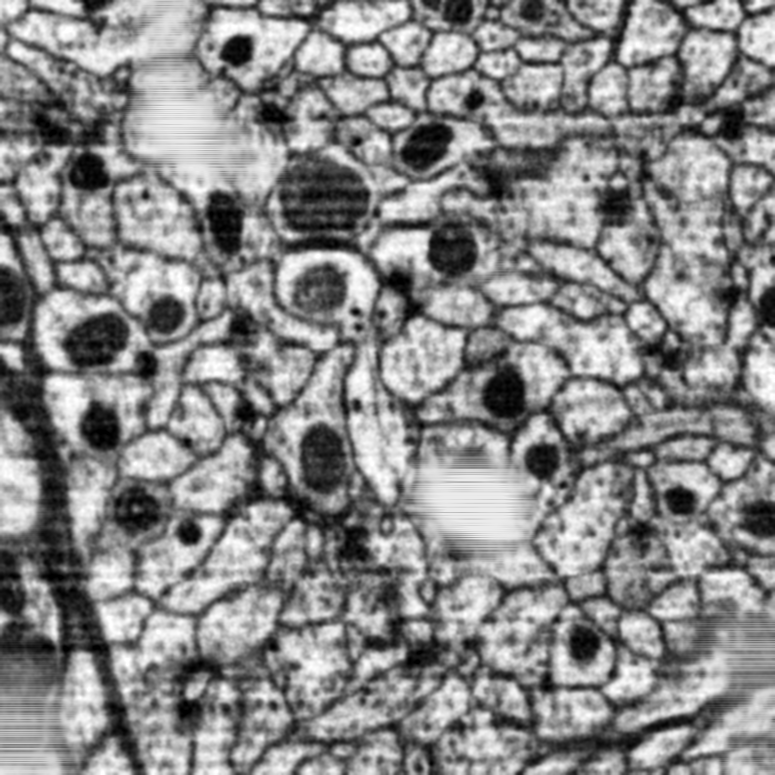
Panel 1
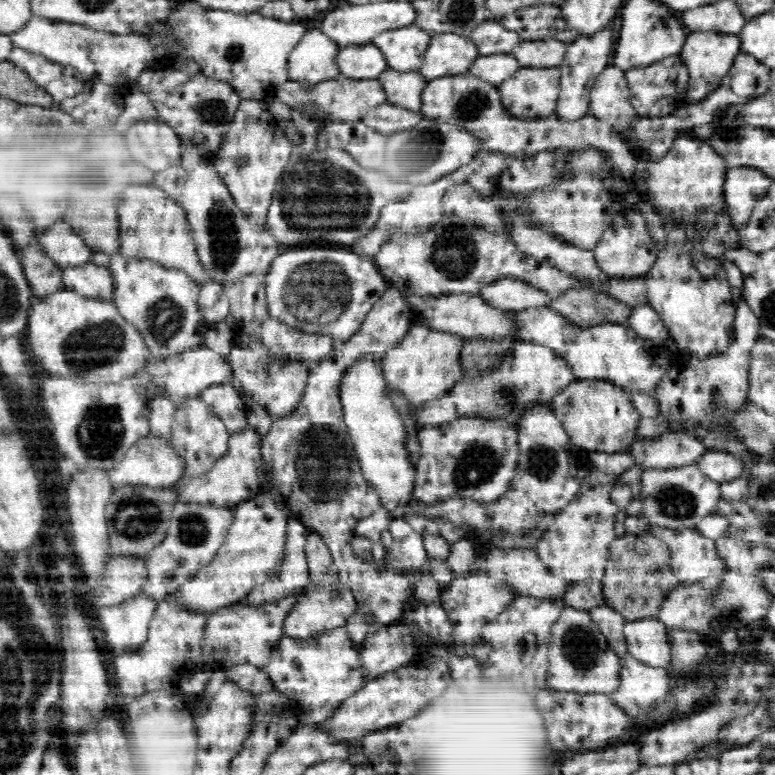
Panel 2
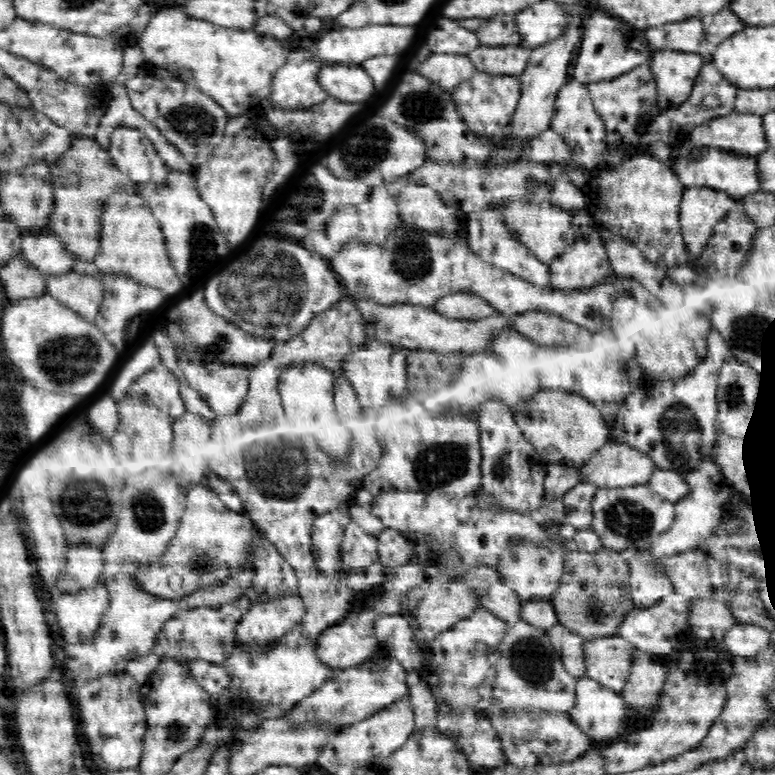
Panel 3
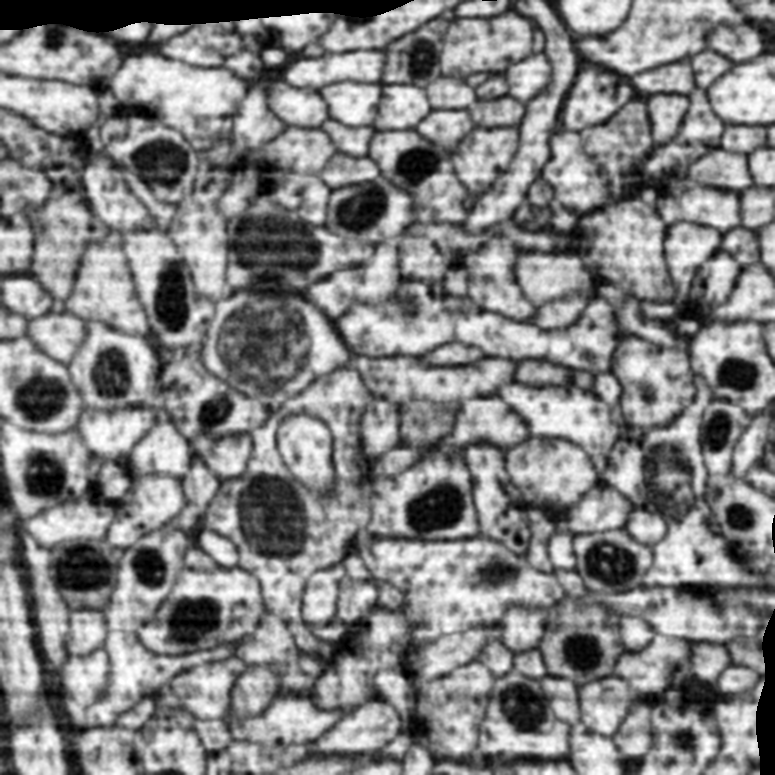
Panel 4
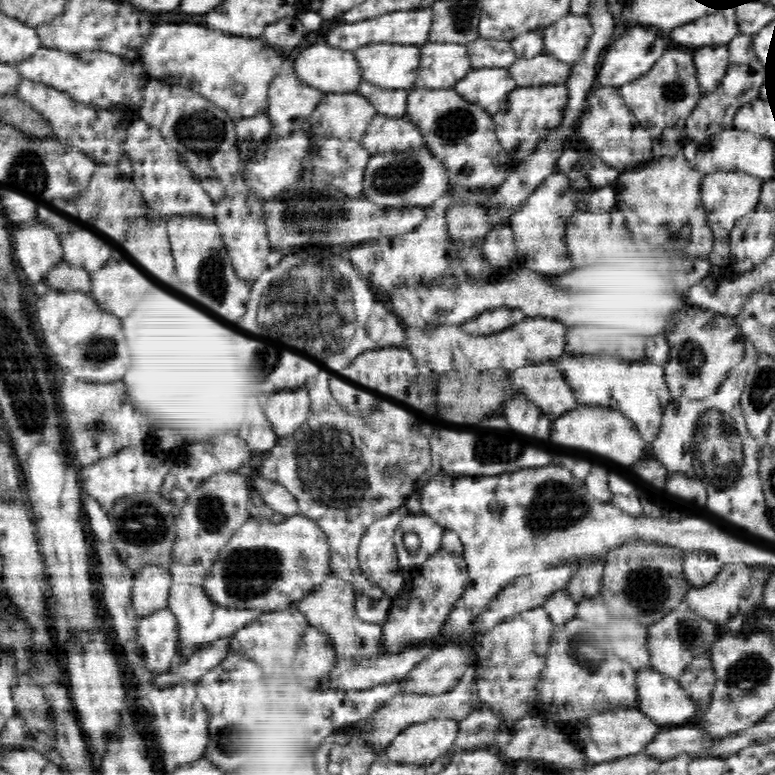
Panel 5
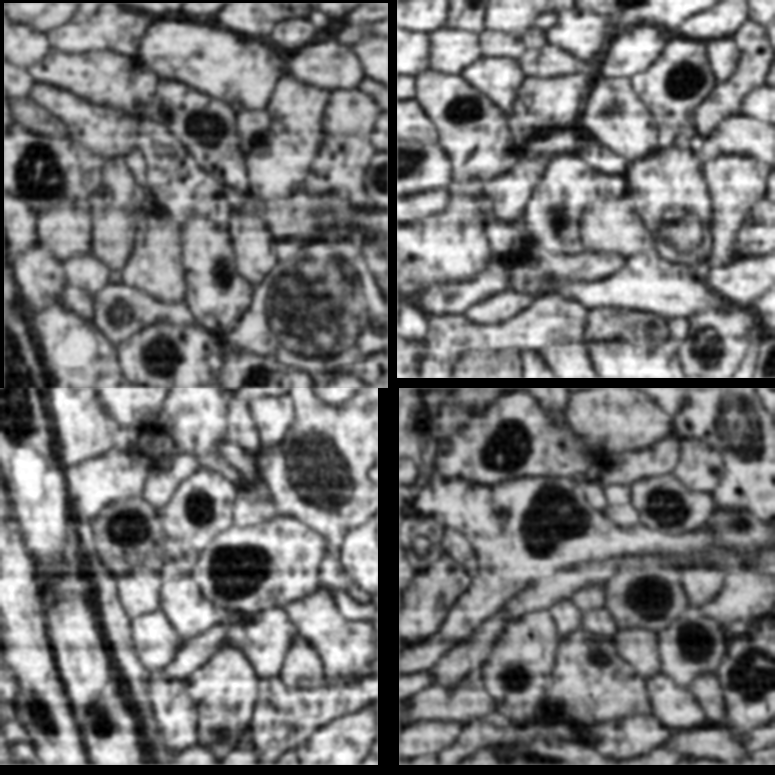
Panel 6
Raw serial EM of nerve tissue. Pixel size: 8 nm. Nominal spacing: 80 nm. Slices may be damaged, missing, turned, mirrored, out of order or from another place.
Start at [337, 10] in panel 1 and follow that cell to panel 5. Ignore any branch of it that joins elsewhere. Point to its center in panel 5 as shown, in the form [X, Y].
[414, 28]

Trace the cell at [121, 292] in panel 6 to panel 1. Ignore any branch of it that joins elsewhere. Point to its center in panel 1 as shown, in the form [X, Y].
[87, 276]

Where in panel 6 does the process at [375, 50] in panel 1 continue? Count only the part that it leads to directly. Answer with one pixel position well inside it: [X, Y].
[330, 66]

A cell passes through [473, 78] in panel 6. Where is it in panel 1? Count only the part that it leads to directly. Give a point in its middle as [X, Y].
[499, 65]

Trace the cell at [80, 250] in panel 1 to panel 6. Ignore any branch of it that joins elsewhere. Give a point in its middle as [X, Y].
[87, 271]

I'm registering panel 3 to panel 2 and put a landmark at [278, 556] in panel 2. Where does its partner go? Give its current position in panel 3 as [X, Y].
[228, 546]

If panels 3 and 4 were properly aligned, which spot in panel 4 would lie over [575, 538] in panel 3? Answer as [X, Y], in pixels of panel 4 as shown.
[563, 579]

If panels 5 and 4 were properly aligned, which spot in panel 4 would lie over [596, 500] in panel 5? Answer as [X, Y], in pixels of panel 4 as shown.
[532, 570]

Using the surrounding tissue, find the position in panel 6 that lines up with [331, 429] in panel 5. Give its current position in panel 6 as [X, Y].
[317, 428]

